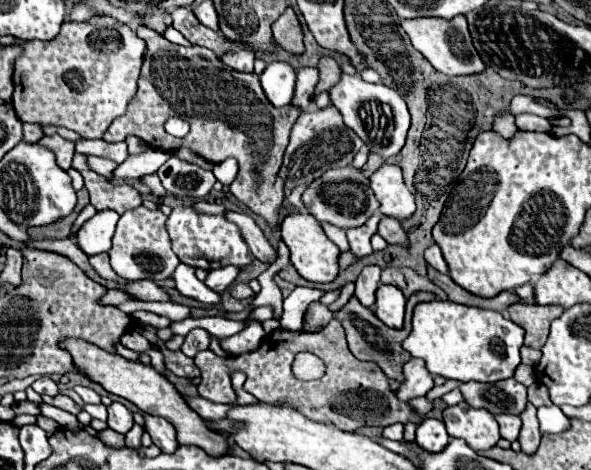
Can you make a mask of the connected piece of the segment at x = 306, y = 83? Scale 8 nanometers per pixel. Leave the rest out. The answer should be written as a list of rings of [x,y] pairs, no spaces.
[[[301,67],[297,73],[297,89],[293,97],[293,105],[301,105],[305,111],[315,95],[315,85],[319,83],[319,69],[317,67]]]

